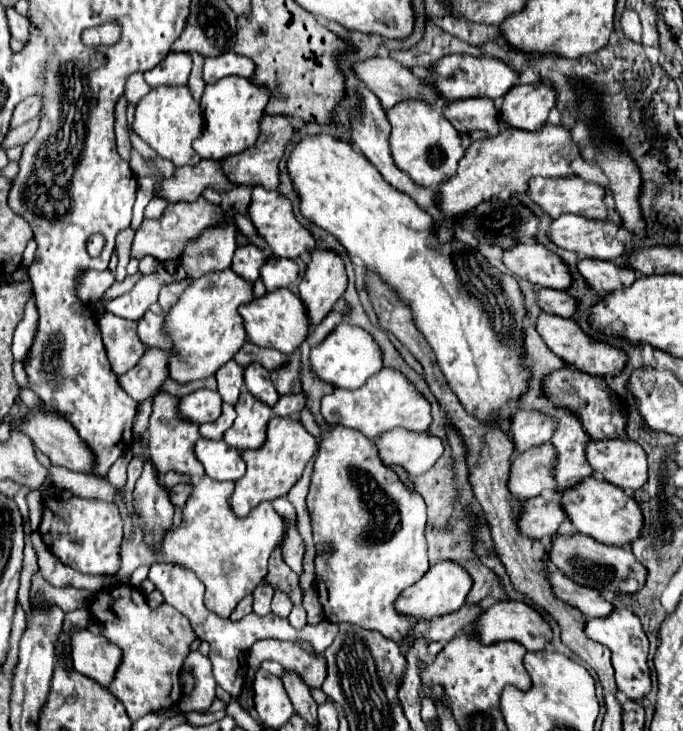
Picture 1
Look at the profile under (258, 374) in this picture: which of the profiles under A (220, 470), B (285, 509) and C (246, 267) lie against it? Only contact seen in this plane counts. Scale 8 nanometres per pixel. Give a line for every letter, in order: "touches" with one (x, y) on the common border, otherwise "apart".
A: apart
B: apart
C: apart

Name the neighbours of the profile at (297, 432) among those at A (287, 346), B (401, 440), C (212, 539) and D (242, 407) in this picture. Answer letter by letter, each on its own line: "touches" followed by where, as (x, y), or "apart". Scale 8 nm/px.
A: apart
B: apart
C: touches (249, 512)
D: touches (265, 438)

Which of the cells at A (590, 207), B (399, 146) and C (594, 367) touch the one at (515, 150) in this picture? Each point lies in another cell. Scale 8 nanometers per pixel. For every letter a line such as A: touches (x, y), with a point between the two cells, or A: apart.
A: touches (546, 177)
B: touches (456, 169)
C: apart

